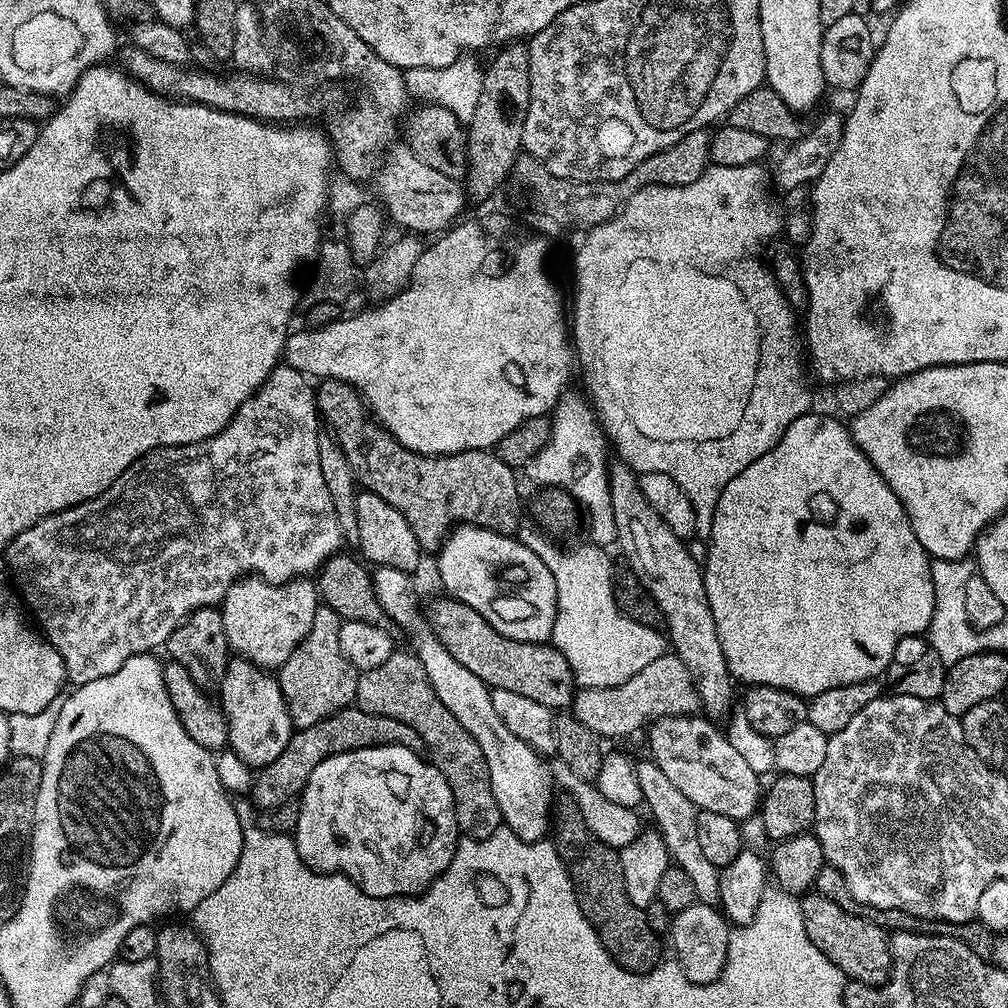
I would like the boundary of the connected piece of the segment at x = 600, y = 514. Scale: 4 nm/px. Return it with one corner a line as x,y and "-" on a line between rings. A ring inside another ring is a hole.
583,395
560,397
560,403
551,417
552,433
548,445
529,462
526,475
537,480
548,490
559,490
571,494
581,509
588,508
588,537
597,546
617,543
614,512
610,510
608,489
608,465
610,457
604,453
606,436
-
589,408
589,410
588,410
-
593,416
593,417
592,417

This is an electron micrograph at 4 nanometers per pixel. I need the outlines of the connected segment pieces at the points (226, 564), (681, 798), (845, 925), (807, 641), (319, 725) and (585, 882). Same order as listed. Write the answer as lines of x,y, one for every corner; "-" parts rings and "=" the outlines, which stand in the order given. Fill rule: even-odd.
277,366
268,375
264,385
250,399
242,402
234,418
218,434
197,444
177,448
155,448
154,451
147,452
145,456
135,460
98,498
42,518
30,530
22,530
22,534
14,537
8,543
6,553
11,579
23,603
28,603
36,611
35,623
44,639
54,646
54,650
58,650
58,654
62,654
67,683
79,686
86,682
94,682
94,678
106,678
114,674
114,670
118,670
122,662
126,662
131,656
136,656
139,652
151,653
156,650
152,648
158,647
159,644
160,647
167,645
170,634
174,634
177,626
191,612
219,605
230,586
241,578
255,574
259,579
268,580
271,584
285,584
288,580
304,578
315,573
324,561
339,553
342,548
340,543
346,540
346,533
340,529
334,502
331,501
322,478
318,454
318,438
321,433
322,424
316,410
316,394
309,377
293,368
=
650,758
635,761
636,773
638,774
638,786
642,786
644,795
643,803
652,807
652,816
656,819
655,829
660,833
666,842
666,848
675,867
690,874
690,880
694,884
697,901
703,904
715,905
720,899
720,877
719,871
714,867
712,862
707,861
707,857
700,849
698,826
697,826
697,809
666,774
=
814,890
800,900
800,909
810,942
814,942
814,946
818,946
818,950
822,950
822,954
826,954
826,958
830,958
849,981
878,985
887,980
892,968
892,942
885,929
867,915
842,910
838,902
830,902
830,898
819,896
=
816,410
807,416
790,422
786,434
758,462
750,462
742,474
738,474
722,490
718,506
712,519
712,533
706,537
708,561
702,564
706,598
714,614
714,626
718,630
718,642
722,642
722,654
726,654
728,669
741,685
778,686
794,694
811,698
822,694
822,690
834,690
834,686
850,686
854,682
875,680
888,671
888,663
894,658
898,642
907,636
927,633
930,618
934,614
934,582
932,581
932,560
918,542
910,526
910,518
898,502
898,494
890,490
886,478
862,454
854,442
851,431
844,428
832,416
819,416
=
355,706
343,708
330,714
330,718
322,718
322,722
314,722
314,726
293,731
290,742
286,742
286,750
282,750
282,754
278,754
274,762
259,769
252,785
250,800
253,800
260,810
282,806
299,797
310,774
314,774
314,766
318,766
326,758
359,748
377,748
391,744
402,746
422,757
428,756
427,740
422,739
418,730
406,726
406,722
398,722
398,718
375,716
=
560,794
555,797
551,808
550,839
555,844
562,862
566,866
568,877
574,886
574,894
578,898
578,906
586,918
586,922
590,922
590,926
594,926
602,946
606,946
612,959
621,964
627,972
653,971
659,965
656,963
660,960
661,937
650,926
644,909
634,906
634,902
630,902
630,894
626,894
626,882
622,878
622,862
619,851
606,846
606,842
602,842
592,833
590,826
586,826
582,814
578,810
578,802
572,796

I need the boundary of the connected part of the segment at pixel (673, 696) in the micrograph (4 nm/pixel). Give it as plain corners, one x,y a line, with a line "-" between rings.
668,650
654,658
650,666
638,670
634,678
613,688
580,688
572,698
571,715
578,722
590,726
601,738
616,740
619,736
632,736
640,727
651,725
663,716
691,716
700,708
696,683
686,670
686,662

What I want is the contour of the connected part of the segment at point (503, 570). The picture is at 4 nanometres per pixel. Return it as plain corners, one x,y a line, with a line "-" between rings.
457,526
440,545
436,558
440,584
448,591
445,593
470,606
470,610
478,610
498,634
518,642
551,641
556,617
554,574
515,535
503,536
489,528

